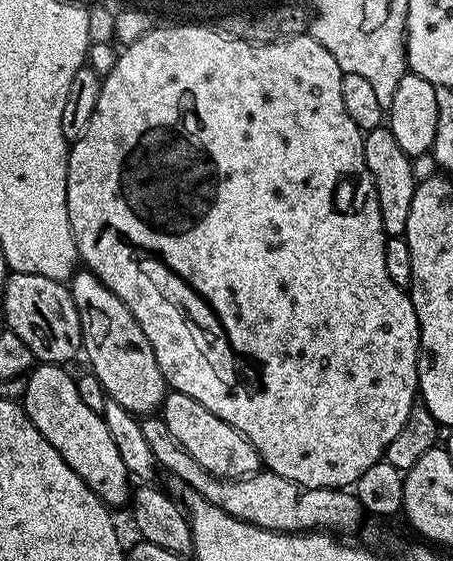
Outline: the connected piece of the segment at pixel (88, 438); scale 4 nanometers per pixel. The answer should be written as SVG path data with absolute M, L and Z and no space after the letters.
M36 363L26 377L27 385L23 388L21 407L33 426L41 430L45 442L65 458L65 462L97 494L108 506L126 505L129 500L129 477L125 470L125 462L121 462L121 454L113 443L113 438L105 426L102 415L86 404L84 393L79 392L76 377L67 373L66 367L57 364Z

